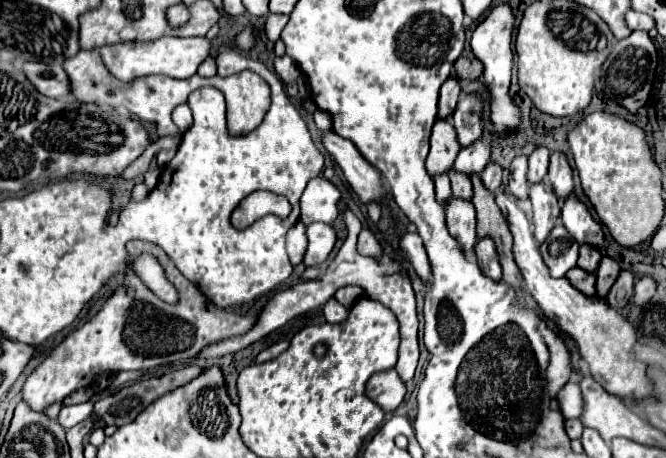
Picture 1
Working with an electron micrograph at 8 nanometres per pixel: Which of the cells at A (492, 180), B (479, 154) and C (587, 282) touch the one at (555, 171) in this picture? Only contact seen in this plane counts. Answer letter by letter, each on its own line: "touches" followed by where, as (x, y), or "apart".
A: apart
B: apart
C: apart

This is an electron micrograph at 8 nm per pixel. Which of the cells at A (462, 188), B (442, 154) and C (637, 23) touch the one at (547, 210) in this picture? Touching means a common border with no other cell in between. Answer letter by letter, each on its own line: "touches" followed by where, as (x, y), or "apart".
A: apart
B: apart
C: apart

